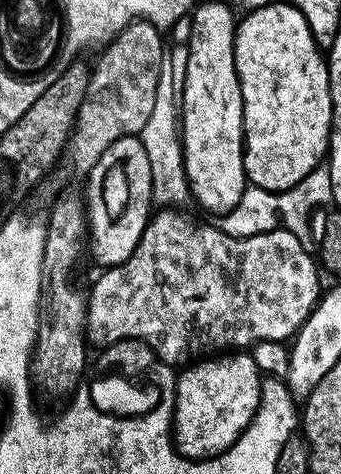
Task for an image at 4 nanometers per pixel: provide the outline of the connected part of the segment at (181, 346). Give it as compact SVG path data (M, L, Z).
M169 206L164 210L157 210L152 213L151 219L145 225L143 234L131 254L122 264L114 264L106 267L105 272L93 284L93 289L88 289L87 303L85 306L85 330L90 345L97 344L98 349L106 348L111 342L119 342L127 338L135 338L147 342L155 353L156 359L163 364L172 366L185 366L197 358L209 358L214 354L224 353L226 350L245 350L257 344L261 340L288 341L296 336L297 331L305 325L305 319L313 313L319 297L322 295L321 280L317 277L319 264L316 259L309 257L306 245L295 234L291 234L286 228L276 228L263 234L254 236L229 236L216 223L196 224L188 220L183 211L176 207Z

